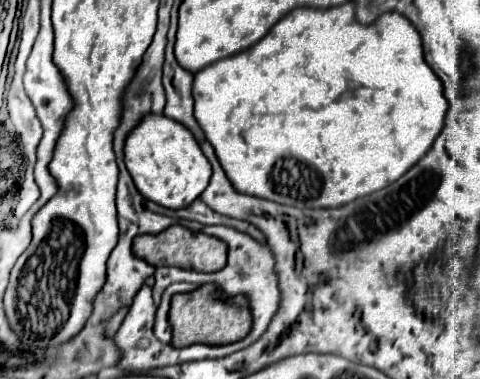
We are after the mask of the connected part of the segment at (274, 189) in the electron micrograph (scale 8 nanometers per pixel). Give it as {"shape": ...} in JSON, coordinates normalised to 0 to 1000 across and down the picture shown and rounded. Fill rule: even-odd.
{"shape":[[[735,5],[710,11],[702,21],[677,21],[677,26],[619,21],[619,32],[602,32],[560,79],[560,90],[548,106],[540,106],[519,132],[506,132],[502,142],[481,148],[481,153],[465,153],[440,169],[435,179],[423,179],[419,190],[410,190],[402,211],[402,259],[406,259],[406,311],[415,332],[423,338],[431,369],[440,375],[477,480],[494,491],[502,512],[569,528],[577,538],[594,538],[610,549],[706,549],[752,517],[765,517],[773,507],[785,507],[819,485],[860,433],[869,433],[877,412],[885,412],[902,369],[915,359],[919,332],[927,327],[927,296],[931,296],[923,222],[881,158],[881,111],[869,74],[844,42],[827,32],[802,32],[798,42],[785,47],[781,63],[756,69],[740,58]]]}

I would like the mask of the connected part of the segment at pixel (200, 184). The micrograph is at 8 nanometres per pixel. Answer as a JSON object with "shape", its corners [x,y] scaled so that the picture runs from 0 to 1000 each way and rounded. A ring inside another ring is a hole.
{"shape":[[[327,301],[302,306],[298,322],[265,359],[260,433],[294,517],[352,554],[390,549],[423,512],[440,470],[440,433],[402,354],[385,343],[381,327]]]}

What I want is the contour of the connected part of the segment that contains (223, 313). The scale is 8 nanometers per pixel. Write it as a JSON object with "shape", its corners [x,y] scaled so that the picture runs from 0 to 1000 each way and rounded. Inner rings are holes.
{"shape":[[[444,749],[415,755],[402,770],[365,776],[356,786],[356,813],[352,813],[352,855],[360,865],[356,913],[360,918],[381,918],[398,908],[460,913],[510,892],[523,871],[523,828],[510,797],[515,797],[510,781],[490,781],[490,786],[460,781]]]}

